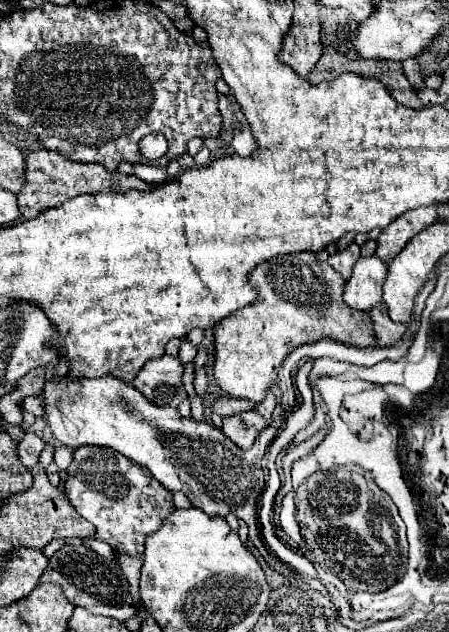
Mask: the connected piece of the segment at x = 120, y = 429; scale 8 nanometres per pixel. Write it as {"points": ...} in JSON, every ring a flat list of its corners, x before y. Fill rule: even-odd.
{"points":[[411,320,409,332,397,346,385,346,385,348,355,348,355,346,345,346,341,342,333,340,321,340,313,344,299,346,293,350,285,366,281,368,279,374,279,390,283,404,279,404,273,412,273,422,263,430,253,448,241,450,235,446,221,430,207,422,195,422,189,418,183,418,177,408,161,408,149,402,137,388,131,384,113,378,113,376,103,376,103,378,63,378,63,384,53,384,47,382,43,392,39,394,43,400,43,410,45,410,45,422,49,424,53,436,67,448,75,450,85,444,93,446,109,446,129,460,143,464,149,468,153,478,157,478,167,490,171,492,185,492,195,508,201,508,205,514,219,514,227,516,229,508,237,514,237,518,245,520,249,530,259,530,259,502,265,496,265,474,267,470,263,468,263,458,267,446,273,442,273,438,279,434,285,414,295,406,295,384,293,384,293,374,299,368,299,362,311,358,323,358,323,356,333,356,337,360,351,360,355,366,375,366,383,360,403,360,407,358,407,352,413,344,415,332,419,330,419,320]]}

